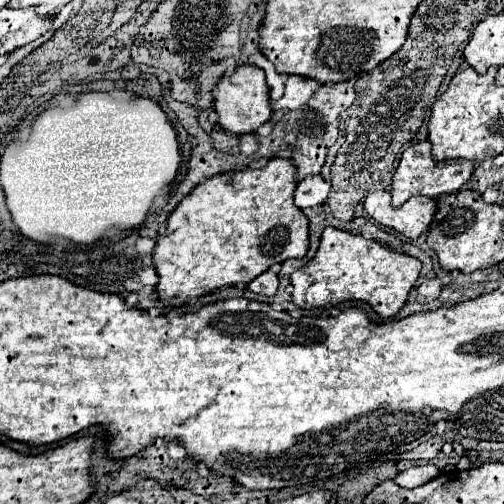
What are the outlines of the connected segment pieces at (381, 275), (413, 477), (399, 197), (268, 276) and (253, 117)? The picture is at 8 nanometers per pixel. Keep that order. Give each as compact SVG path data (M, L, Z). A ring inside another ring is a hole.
M327 227L321 235L317 255L291 275L293 303L301 309L337 305L343 301L363 301L373 307L381 319L389 319L405 305L421 271L421 261L403 253L393 253L377 241L367 241L361 235Z
M417 465L417 467L405 469L393 481L403 489L415 489L415 487L421 487L423 483L435 479L437 475L439 475L439 469L435 465Z
M421 141L421 143L415 143L411 147L407 147L403 151L403 157L401 157L401 163L393 175L393 183L391 183L391 205L393 207L399 207L403 205L409 197L415 197L415 195L425 195L425 197L431 197L431 199L437 199L439 195L443 193L455 193L459 191L467 181L469 177L473 175L473 169L475 169L475 161L447 161L447 163L437 163L431 155L431 143L429 141Z
M269 269L269 271L261 273L259 277L255 277L255 279L247 285L247 289L253 291L253 293L261 293L261 295L271 297L271 295L277 293L277 275Z
M239 65L231 75L221 77L213 87L213 109L219 115L219 125L235 135L255 133L271 117L265 71L255 65Z

